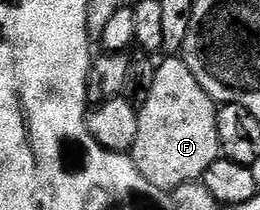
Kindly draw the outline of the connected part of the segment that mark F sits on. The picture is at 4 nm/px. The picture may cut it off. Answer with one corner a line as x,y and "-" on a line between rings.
169,56
166,62
156,63
157,71
149,93
144,95
137,115
139,133
131,157
135,168
143,172
143,180
155,184
155,188
171,192
188,182
204,179
207,168
222,157
217,127
218,103
213,101
195,80
191,68
187,68
184,57

